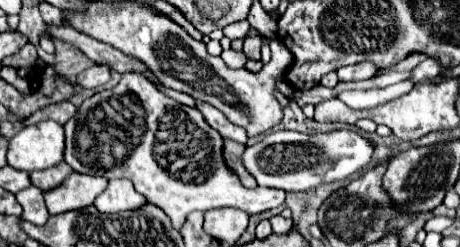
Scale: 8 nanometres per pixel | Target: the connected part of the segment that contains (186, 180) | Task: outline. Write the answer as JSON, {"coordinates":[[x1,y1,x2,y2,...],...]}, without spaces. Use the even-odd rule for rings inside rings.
{"coordinates":[[123,74,121,82,111,88,93,94,87,98,77,114,65,124,65,162,79,174,89,174,89,176,103,176,107,180,111,178,127,178,133,182,135,190,147,198,149,204,159,206,173,222,173,226,179,230,185,222,185,216,189,212,201,210,213,210,213,208,239,208,249,214,265,212,271,208,279,208,285,202,285,192,283,190,271,190,271,188,243,188,239,178,225,166,223,162,223,138,219,136,217,130,213,130,203,114,197,108,183,106,163,92,155,88,143,74],[169,120,169,138,159,136,161,132,161,122],[91,132,97,134,97,142,89,144]]}

